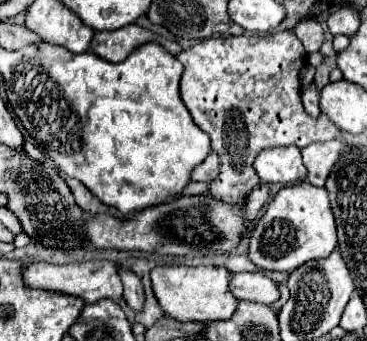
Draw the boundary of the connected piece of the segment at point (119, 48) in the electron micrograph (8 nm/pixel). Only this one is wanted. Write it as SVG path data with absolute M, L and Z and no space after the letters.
M129 24L109 32L95 32L91 40L91 52L107 62L123 62L137 46L145 42L157 42L174 56L182 51L176 42L157 36L151 30Z

